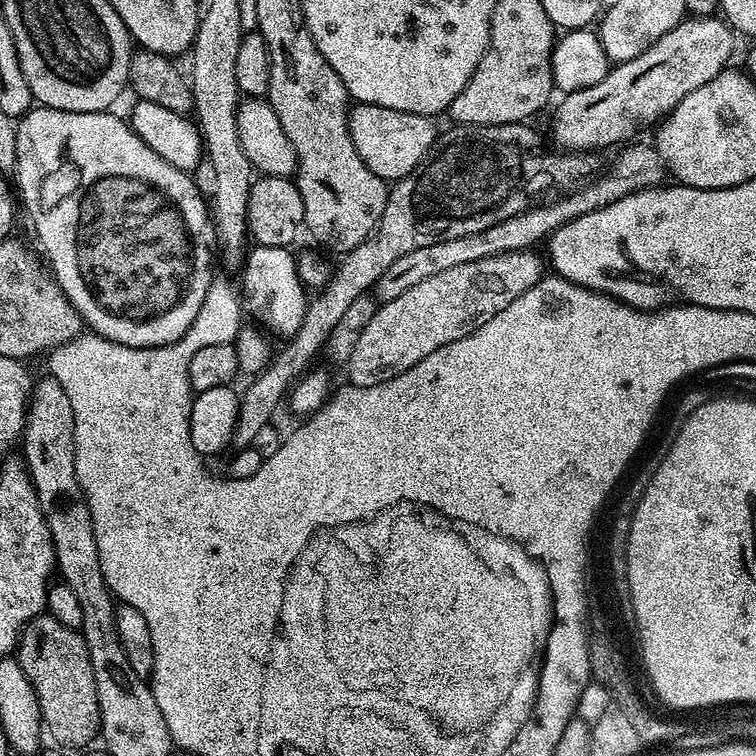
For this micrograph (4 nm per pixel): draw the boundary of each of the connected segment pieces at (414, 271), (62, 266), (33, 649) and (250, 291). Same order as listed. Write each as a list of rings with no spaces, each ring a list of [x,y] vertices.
[[[629,143],[616,156],[616,161],[601,171],[595,178],[573,187],[569,196],[560,196],[549,204],[545,202],[530,206],[519,212],[514,218],[506,218],[506,222],[498,222],[478,234],[466,234],[462,238],[450,238],[446,242],[434,242],[434,246],[422,246],[422,250],[410,250],[410,254],[398,258],[382,278],[378,278],[374,289],[377,301],[383,302],[398,298],[398,294],[406,294],[410,286],[418,286],[425,278],[434,274],[442,274],[442,270],[450,270],[453,266],[462,266],[465,262],[478,262],[478,258],[497,256],[503,252],[523,252],[535,249],[536,243],[547,241],[552,233],[562,226],[582,218],[582,214],[590,214],[602,206],[610,206],[610,202],[618,202],[618,198],[626,198],[643,188],[655,188],[665,183],[666,169],[664,160],[656,153],[651,143]]]
[[[33,106],[15,121],[16,126],[16,167],[14,169],[15,187],[18,196],[24,199],[24,208],[32,219],[32,228],[44,247],[43,259],[50,269],[58,286],[66,294],[66,298],[78,310],[81,321],[88,324],[95,335],[101,336],[103,340],[118,342],[122,346],[134,346],[135,348],[157,348],[173,344],[180,340],[186,330],[196,321],[198,310],[202,308],[202,302],[212,281],[212,248],[214,252],[214,229],[209,205],[200,197],[193,178],[187,172],[181,172],[179,168],[170,166],[138,134],[133,131],[131,123],[127,119],[119,120],[115,111],[106,112],[67,112],[57,108],[46,108]]]
[[[36,616],[22,629],[14,649],[14,657],[29,679],[34,694],[39,698],[41,725],[45,733],[64,748],[82,748],[99,733],[100,714],[97,706],[97,690],[94,686],[94,670],[90,666],[90,654],[84,637],[75,628],[62,626],[52,616]]]
[[[255,245],[253,249],[247,253],[242,266],[244,272],[240,296],[243,307],[267,331],[272,330],[283,338],[291,338],[302,324],[308,301],[306,290],[298,278],[295,255],[288,248],[282,247]]]

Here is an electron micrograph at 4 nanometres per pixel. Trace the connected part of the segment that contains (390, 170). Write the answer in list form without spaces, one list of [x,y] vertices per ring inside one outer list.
[[[357,103],[348,113],[348,129],[354,142],[354,150],[386,182],[401,180],[406,174],[422,162],[422,158],[436,141],[438,128],[435,128],[433,117],[415,116],[402,110],[390,110],[373,104]]]

